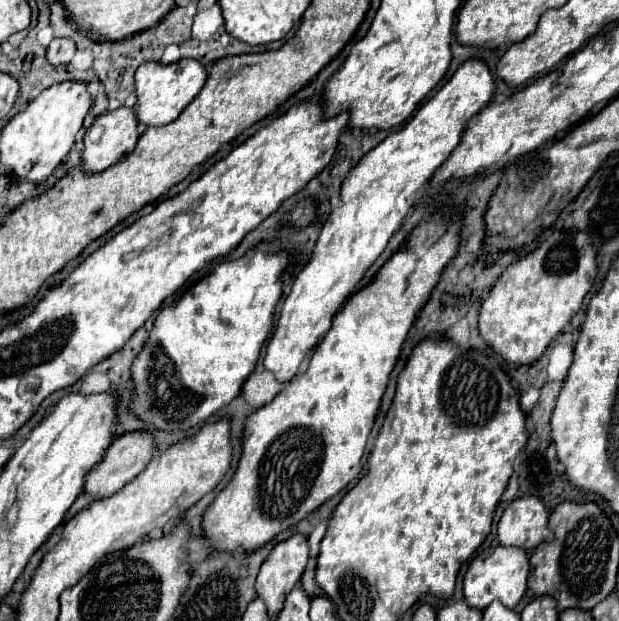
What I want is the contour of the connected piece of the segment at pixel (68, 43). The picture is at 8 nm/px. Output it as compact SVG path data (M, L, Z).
M53 38L53 42L47 48L47 60L53 66L67 64L67 62L71 62L75 52L77 52L77 42L75 40L71 40L71 38Z

